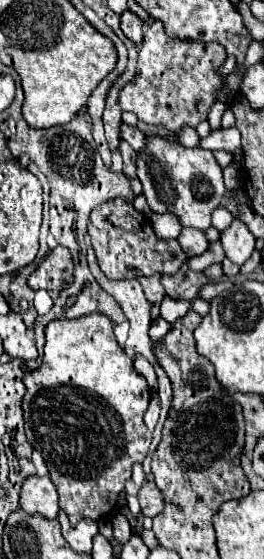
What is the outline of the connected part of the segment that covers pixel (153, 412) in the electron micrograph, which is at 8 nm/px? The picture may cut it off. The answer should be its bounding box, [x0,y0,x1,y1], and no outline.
[145,394,159,432]

